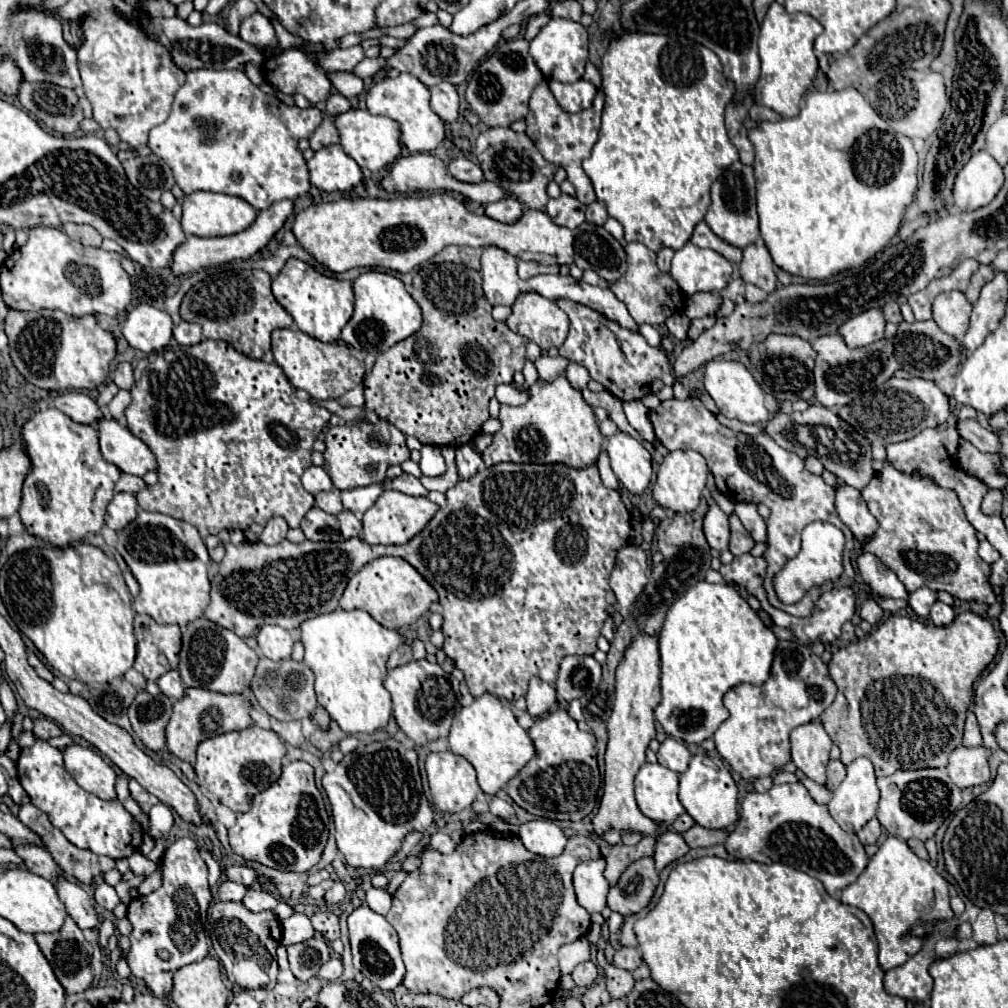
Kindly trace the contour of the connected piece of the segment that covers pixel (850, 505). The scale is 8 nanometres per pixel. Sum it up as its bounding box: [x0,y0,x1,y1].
[834,481,878,543]

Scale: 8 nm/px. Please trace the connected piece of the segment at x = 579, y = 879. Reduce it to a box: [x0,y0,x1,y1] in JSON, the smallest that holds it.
[572,859,608,913]

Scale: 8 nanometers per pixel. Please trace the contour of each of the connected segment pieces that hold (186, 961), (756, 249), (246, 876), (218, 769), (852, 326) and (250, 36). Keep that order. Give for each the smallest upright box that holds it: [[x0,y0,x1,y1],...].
[[128,839,210,999],[740,239,776,293],[226,865,272,887],[194,725,286,813],[840,309,884,347],[240,13,278,49]]

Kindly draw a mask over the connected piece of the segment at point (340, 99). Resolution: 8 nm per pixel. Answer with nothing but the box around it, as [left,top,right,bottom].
[326,93,352,115]

